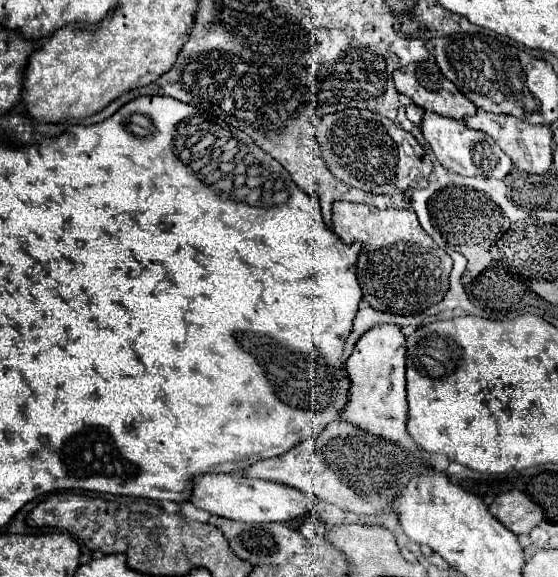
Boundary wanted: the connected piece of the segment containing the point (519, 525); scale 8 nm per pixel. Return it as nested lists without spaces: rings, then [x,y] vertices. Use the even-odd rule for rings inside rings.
[[[520,490],[498,494],[488,508],[496,520],[516,536],[528,534],[542,520],[542,508]]]

